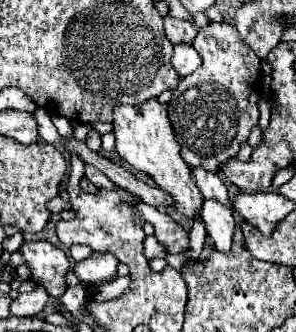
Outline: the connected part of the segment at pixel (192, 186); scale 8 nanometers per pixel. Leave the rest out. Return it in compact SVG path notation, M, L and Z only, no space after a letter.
M157 100L153 102L145 102L141 106L115 106L115 136L117 136L117 144L115 150L119 152L119 156L129 162L131 168L151 176L155 180L155 184L167 192L173 200L173 208L179 214L185 216L195 216L201 210L201 202L203 196L197 190L197 184L191 178L191 170L185 164L185 160L179 156L179 142L175 140L171 122L165 114L165 106L161 106Z

